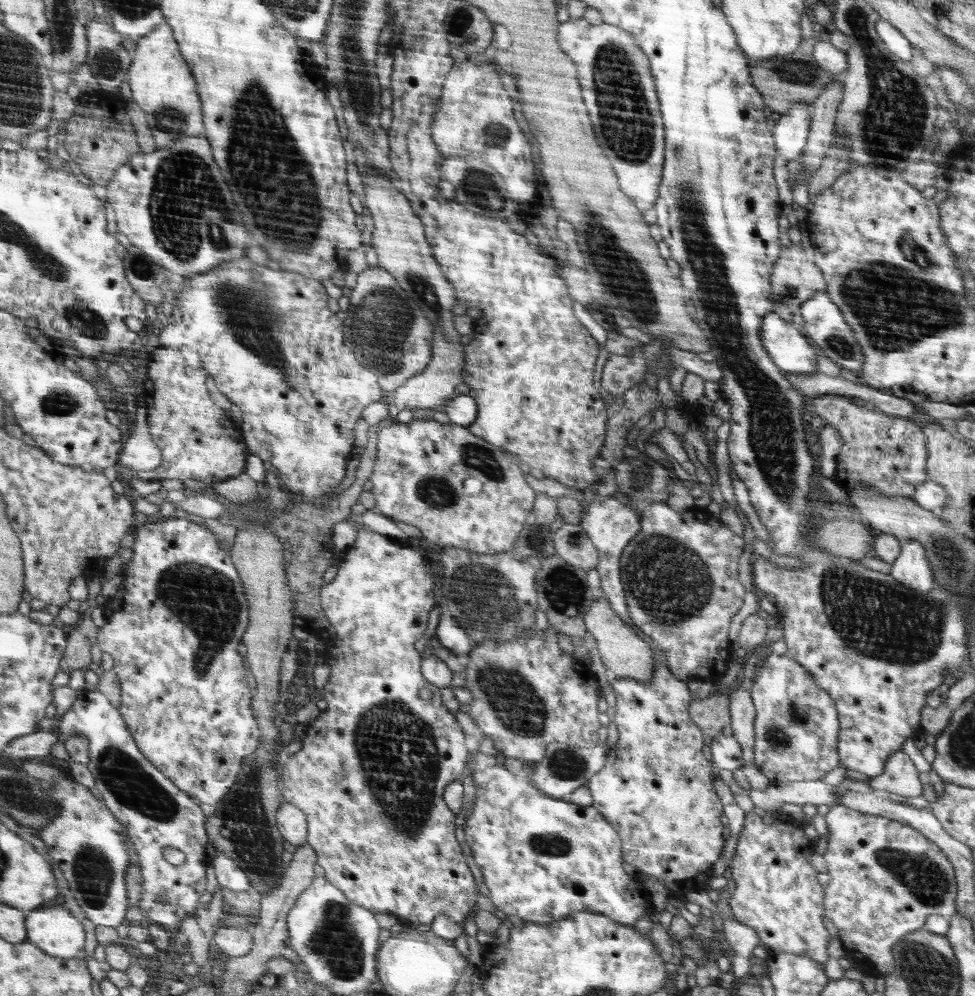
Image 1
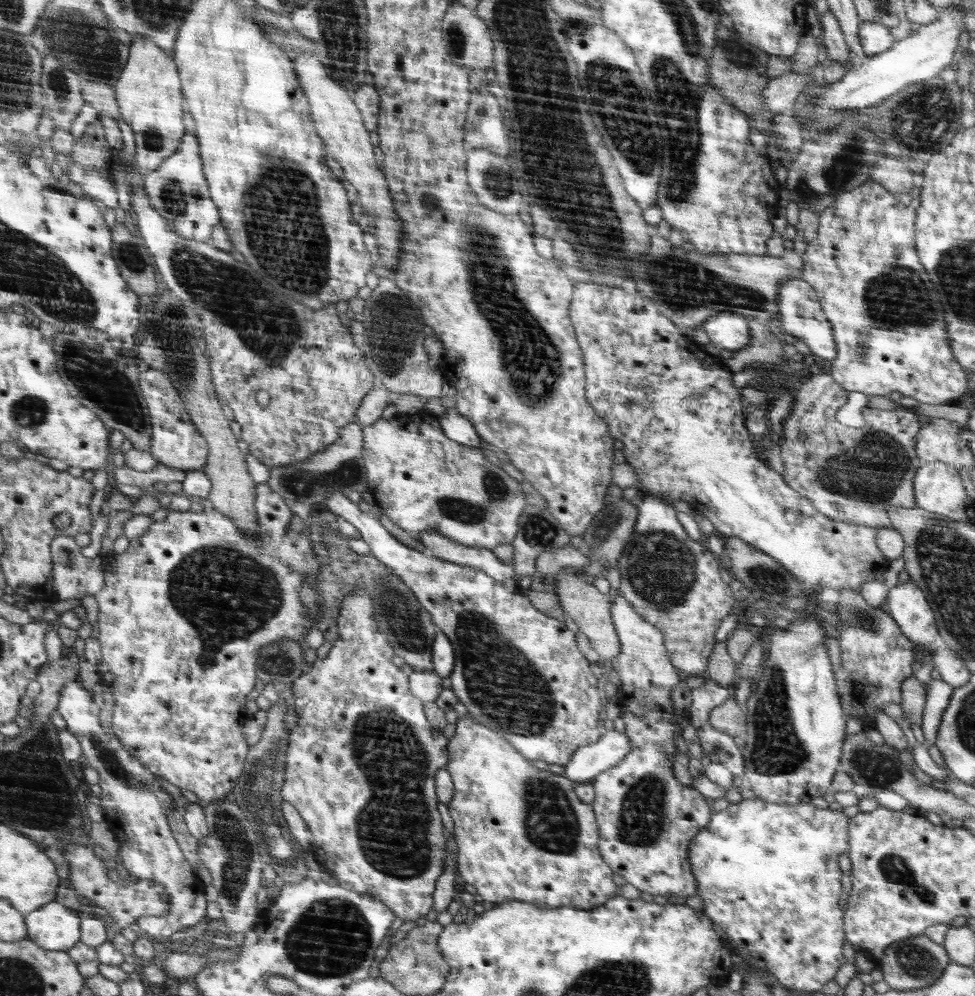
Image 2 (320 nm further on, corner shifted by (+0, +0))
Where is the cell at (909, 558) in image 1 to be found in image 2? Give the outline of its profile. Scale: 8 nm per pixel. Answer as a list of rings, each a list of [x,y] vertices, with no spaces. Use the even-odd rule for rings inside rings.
[[[910,579],[908,583],[898,582],[895,587],[890,589],[885,607],[908,640],[911,640],[920,648],[928,648],[934,642],[938,634],[934,613],[930,608],[930,604],[928,604],[928,600],[926,600],[926,596],[922,594],[922,590],[918,588],[913,580]]]

